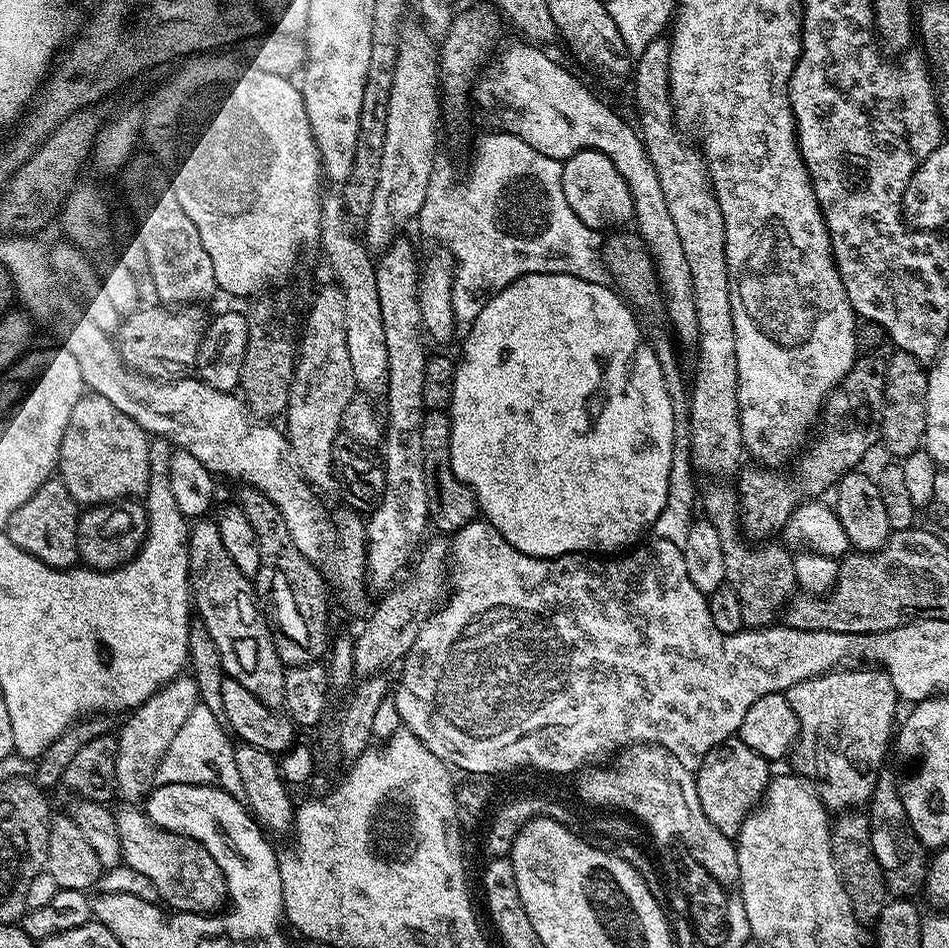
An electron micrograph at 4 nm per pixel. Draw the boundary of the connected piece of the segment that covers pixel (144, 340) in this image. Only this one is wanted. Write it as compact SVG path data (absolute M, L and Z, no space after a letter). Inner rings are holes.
M155 306L141 307L135 314L123 321L119 329L118 347L120 358L134 371L152 379L171 381L191 377L197 371L196 359L200 343L206 331L203 307L200 306ZM140 312L140 313L139 313Z

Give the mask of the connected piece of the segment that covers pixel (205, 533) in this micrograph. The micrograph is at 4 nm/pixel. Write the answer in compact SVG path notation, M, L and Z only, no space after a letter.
M200 518L191 525L188 534L188 571L190 596L194 601L195 611L196 608L200 611L199 619L214 640L218 654L221 656L221 666L224 668L225 677L237 680L239 684L246 686L246 690L250 690L250 694L254 694L254 698L258 698L258 702L262 702L267 708L283 709L286 698L286 666L276 649L273 625L269 617L267 620L263 610L256 605L258 596L254 591L253 581L244 576L242 570L238 570L226 546L222 546L220 526L215 519Z

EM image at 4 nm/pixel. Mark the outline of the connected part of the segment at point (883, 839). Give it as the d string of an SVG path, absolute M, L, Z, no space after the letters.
M888 772L881 773L875 782L875 790L868 803L868 817L870 819L872 848L874 848L874 854L876 854L876 859L878 859L878 864L883 872L887 893L896 898L910 898L917 895L916 892L919 893L925 885L928 854L920 839L914 834L913 827L910 826L906 808L902 804L899 783L896 778L892 779Z

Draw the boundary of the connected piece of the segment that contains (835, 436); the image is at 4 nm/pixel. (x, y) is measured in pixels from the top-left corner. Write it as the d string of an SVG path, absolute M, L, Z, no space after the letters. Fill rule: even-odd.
M860 354L852 363L852 369L842 378L839 388L830 393L822 409L822 423L815 433L816 441L808 453L799 457L800 480L791 480L784 470L772 466L745 466L734 480L740 498L740 530L752 542L768 542L786 526L790 514L802 502L804 488L808 494L824 492L833 487L875 444L881 443L882 410L884 409L884 376L888 362L880 354ZM824 420L824 425L823 424ZM737 479L737 480L736 480ZM804 483L804 484L803 484Z

